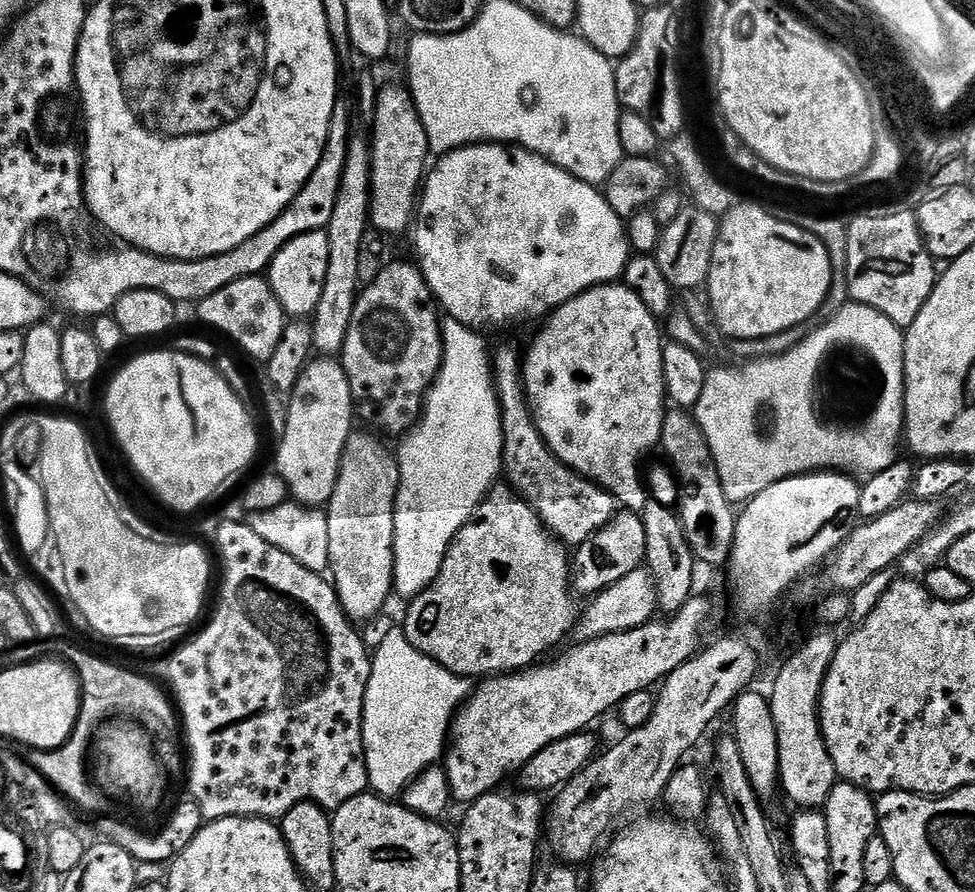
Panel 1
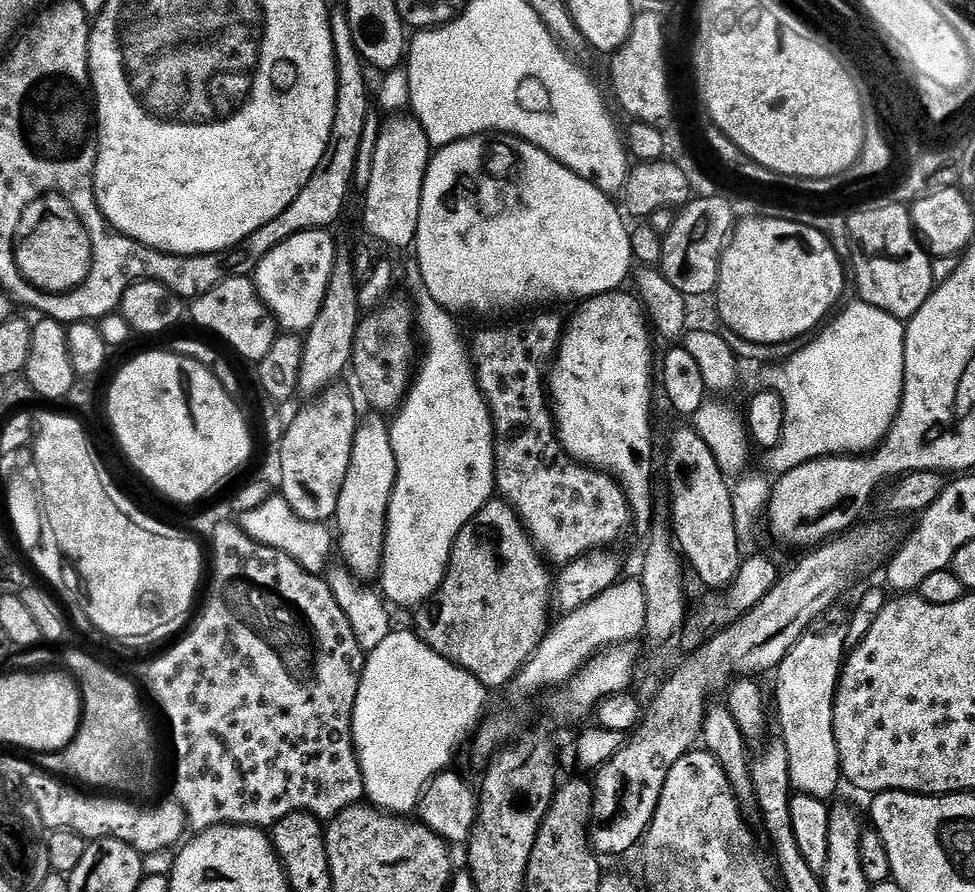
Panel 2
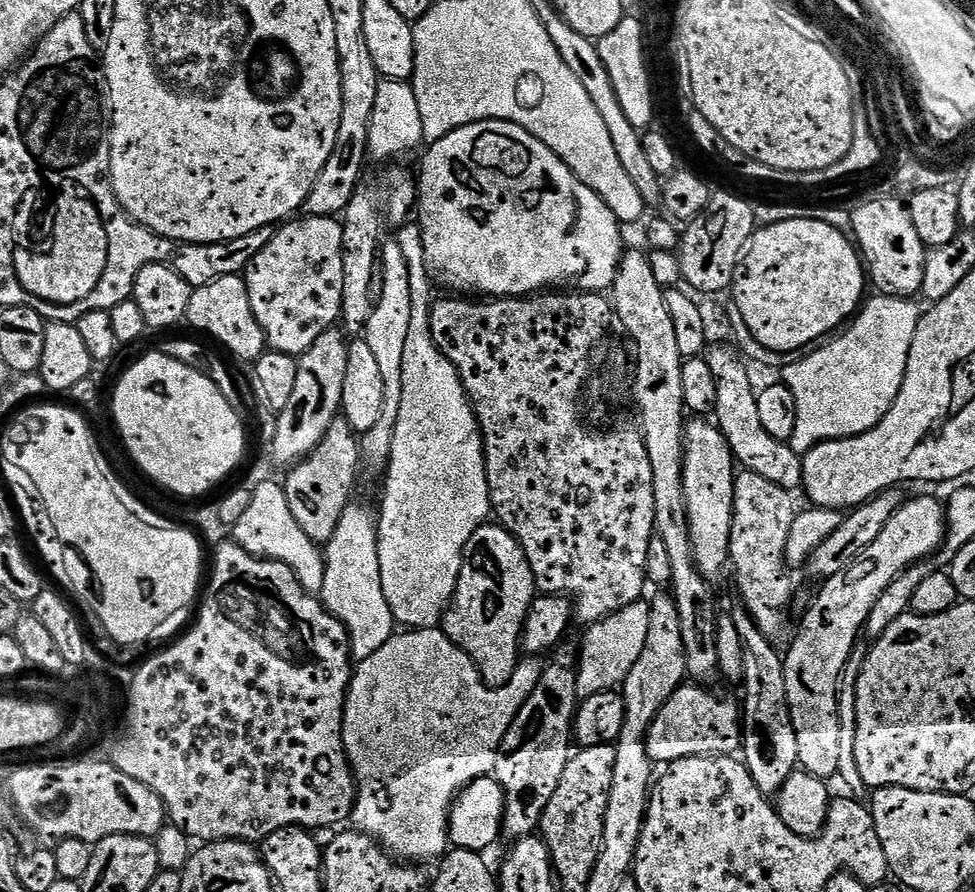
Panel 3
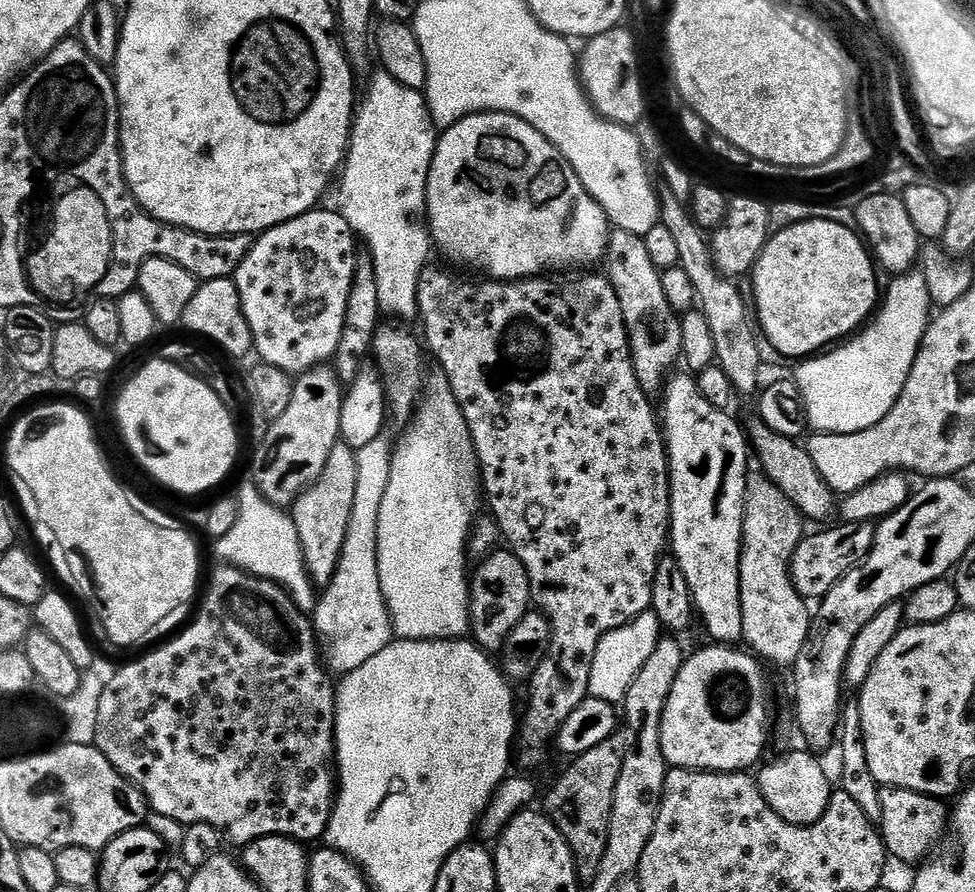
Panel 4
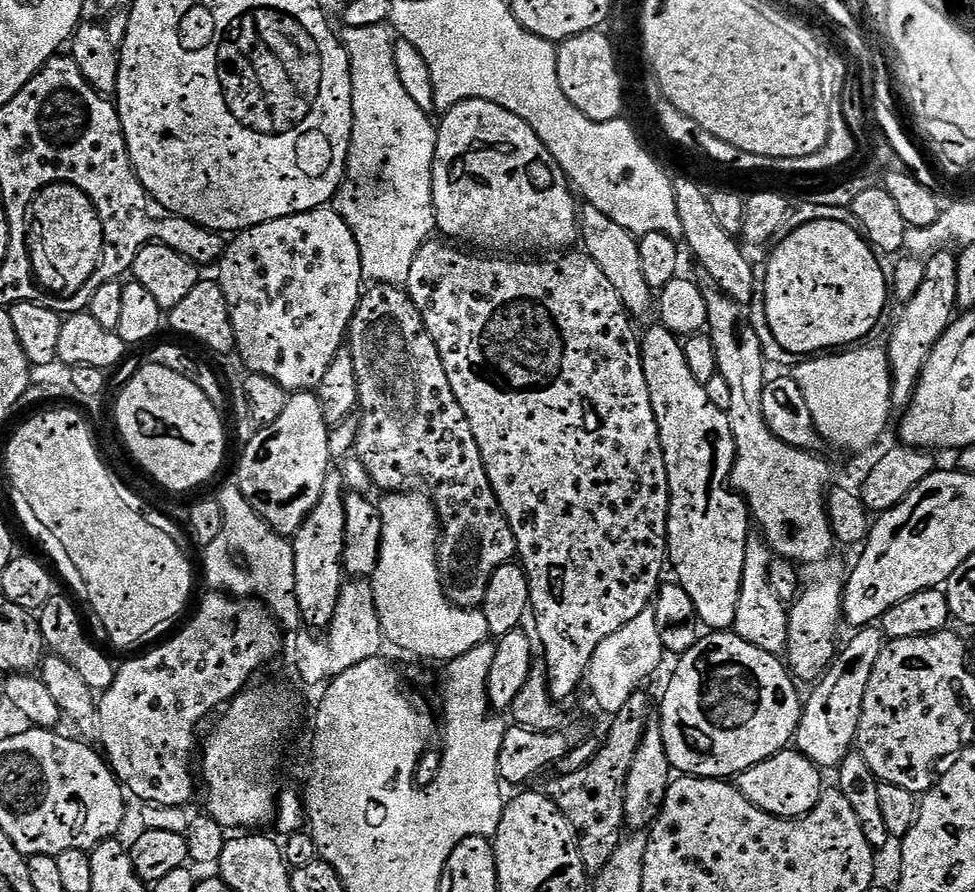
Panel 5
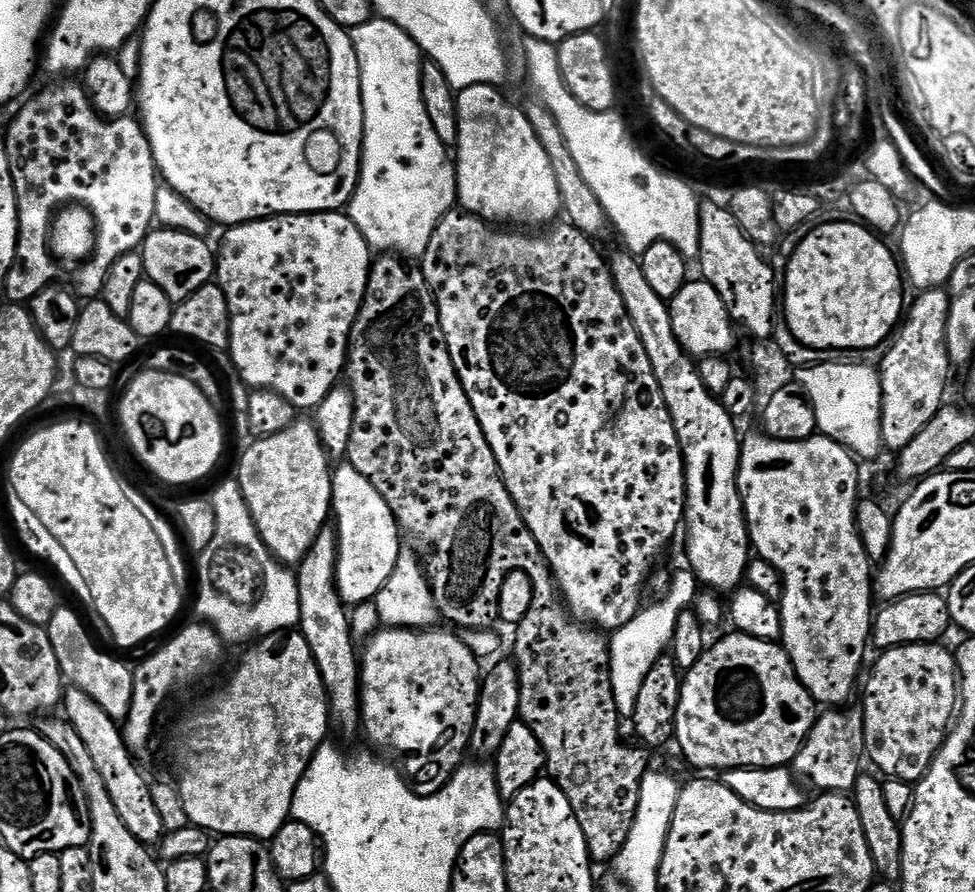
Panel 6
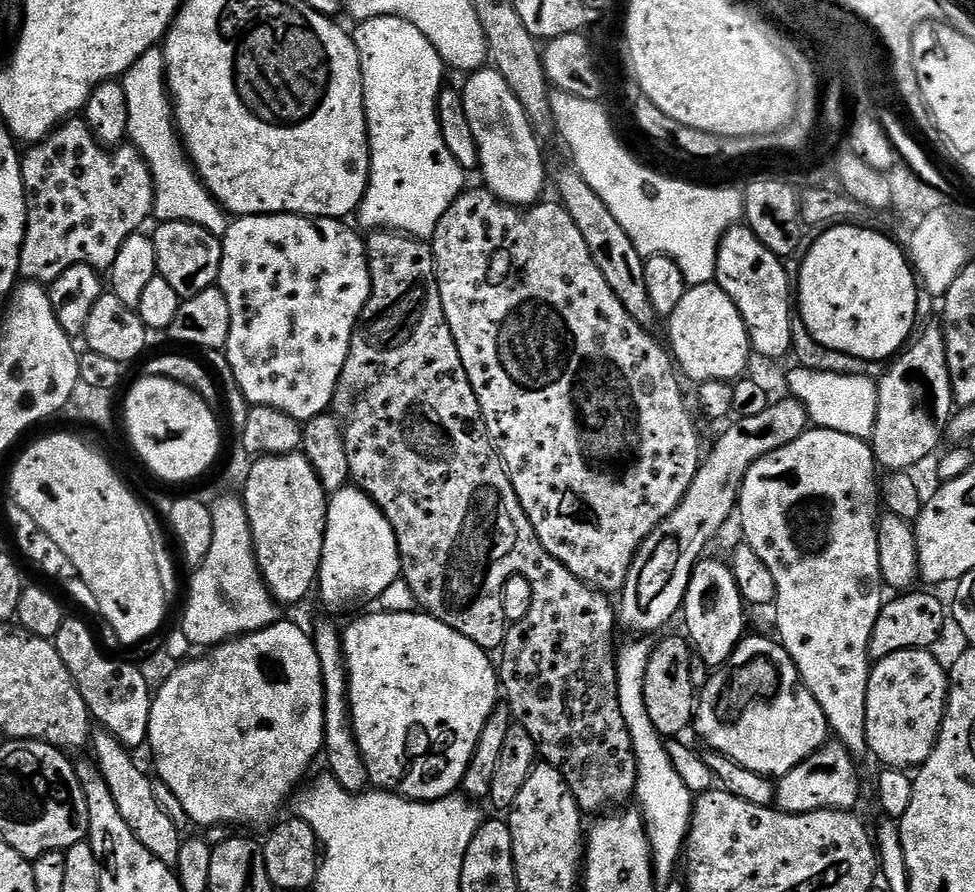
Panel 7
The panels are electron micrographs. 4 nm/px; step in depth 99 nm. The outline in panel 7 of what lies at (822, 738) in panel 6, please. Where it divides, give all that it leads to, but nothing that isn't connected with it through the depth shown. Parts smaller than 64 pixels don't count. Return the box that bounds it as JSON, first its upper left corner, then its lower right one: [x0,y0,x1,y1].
[775,742,860,814]

